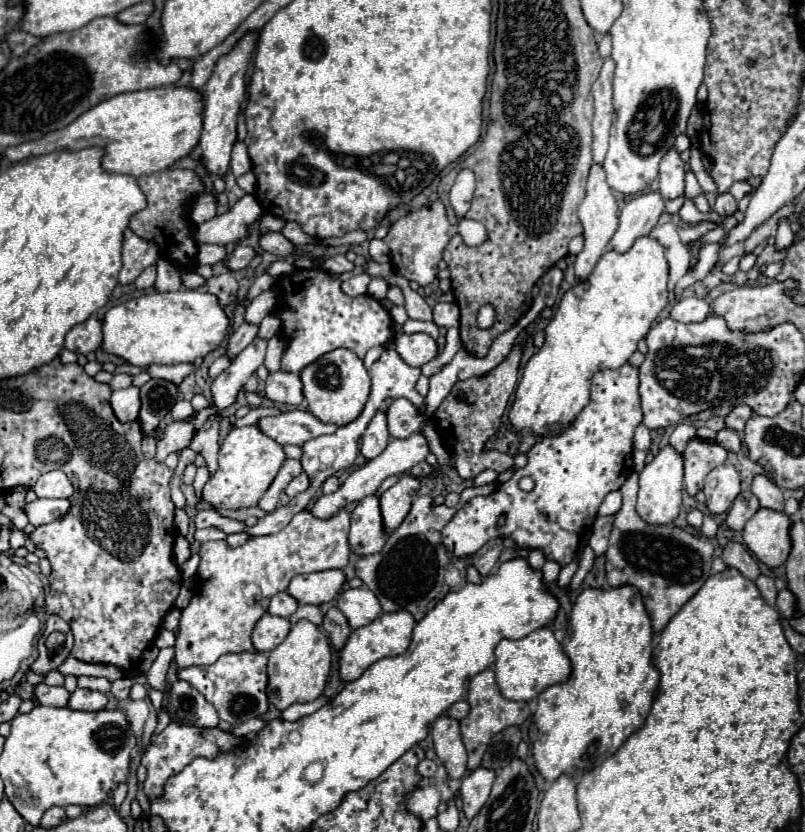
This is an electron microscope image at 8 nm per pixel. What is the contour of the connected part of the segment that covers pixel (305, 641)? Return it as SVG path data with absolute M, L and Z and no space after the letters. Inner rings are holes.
M299 620L289 636L269 652L269 662L267 662L267 696L269 704L273 704L277 710L285 710L287 706L295 702L313 702L323 694L323 688L329 678L329 668L331 668L331 646L327 636L321 632L319 626Z

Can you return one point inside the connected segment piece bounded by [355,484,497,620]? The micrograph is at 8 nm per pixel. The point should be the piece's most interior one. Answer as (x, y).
(405, 575)

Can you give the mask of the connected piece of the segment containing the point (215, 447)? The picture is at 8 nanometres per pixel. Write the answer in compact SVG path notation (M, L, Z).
M209 418L201 430L193 436L193 442L189 444L191 450L199 452L209 468L209 474L217 472L217 452L219 452L219 422L215 418Z

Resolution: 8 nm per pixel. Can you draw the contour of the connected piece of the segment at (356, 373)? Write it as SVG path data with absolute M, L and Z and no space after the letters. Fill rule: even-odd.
M335 348L333 352L319 356L313 364L307 364L301 370L299 378L303 382L303 396L307 400L309 412L321 422L337 426L349 424L361 414L371 390L371 378L363 360L349 348Z

